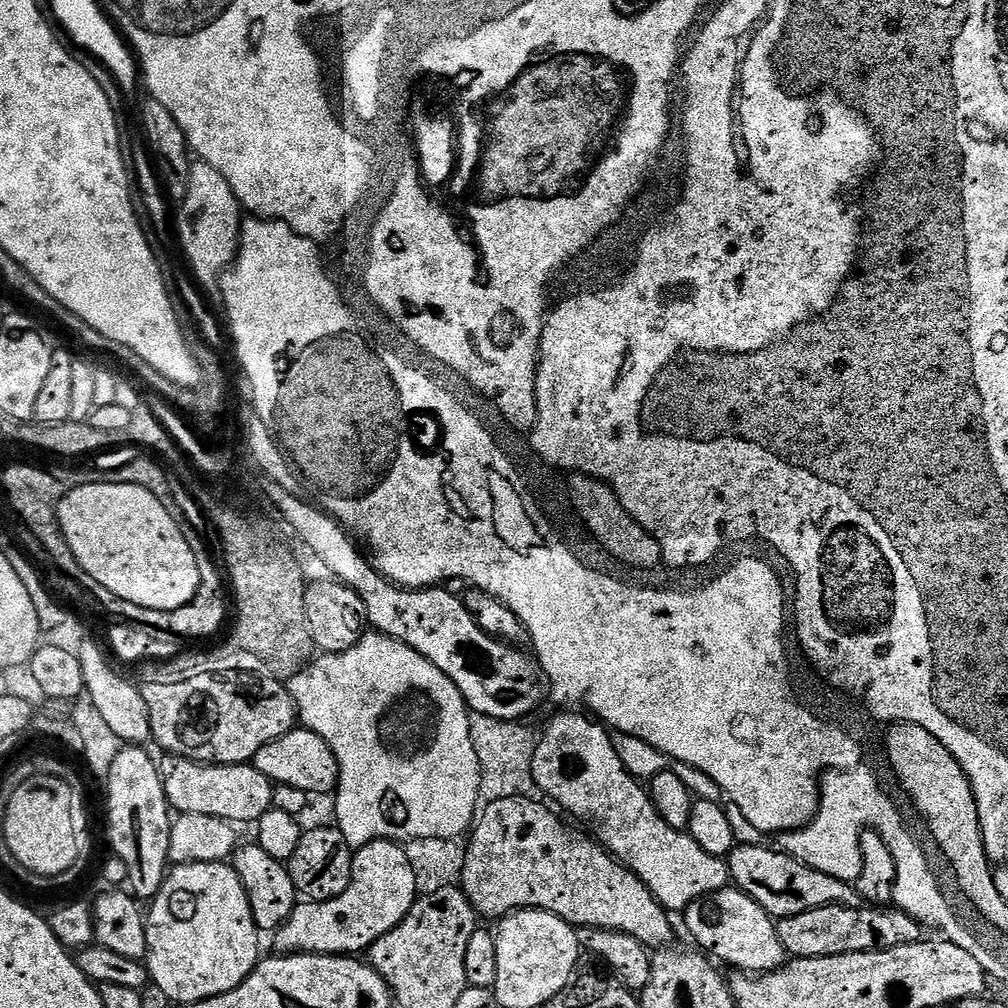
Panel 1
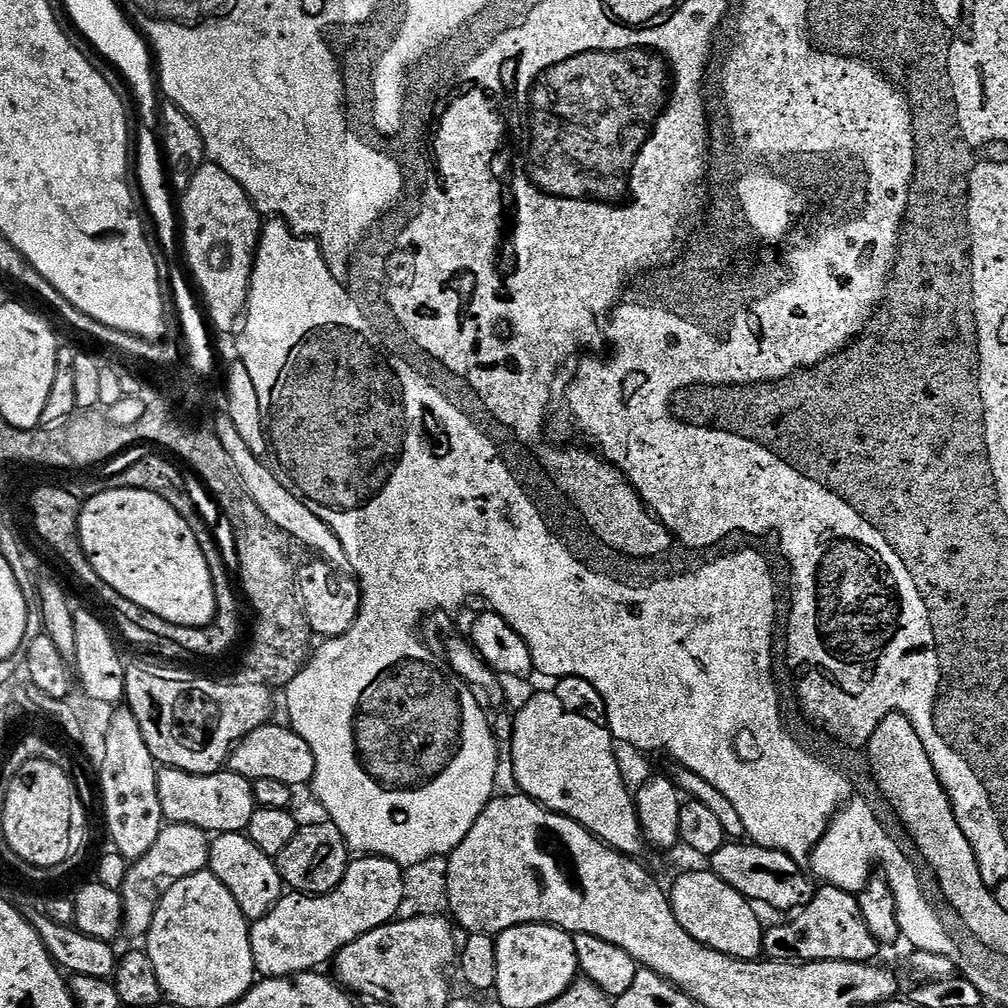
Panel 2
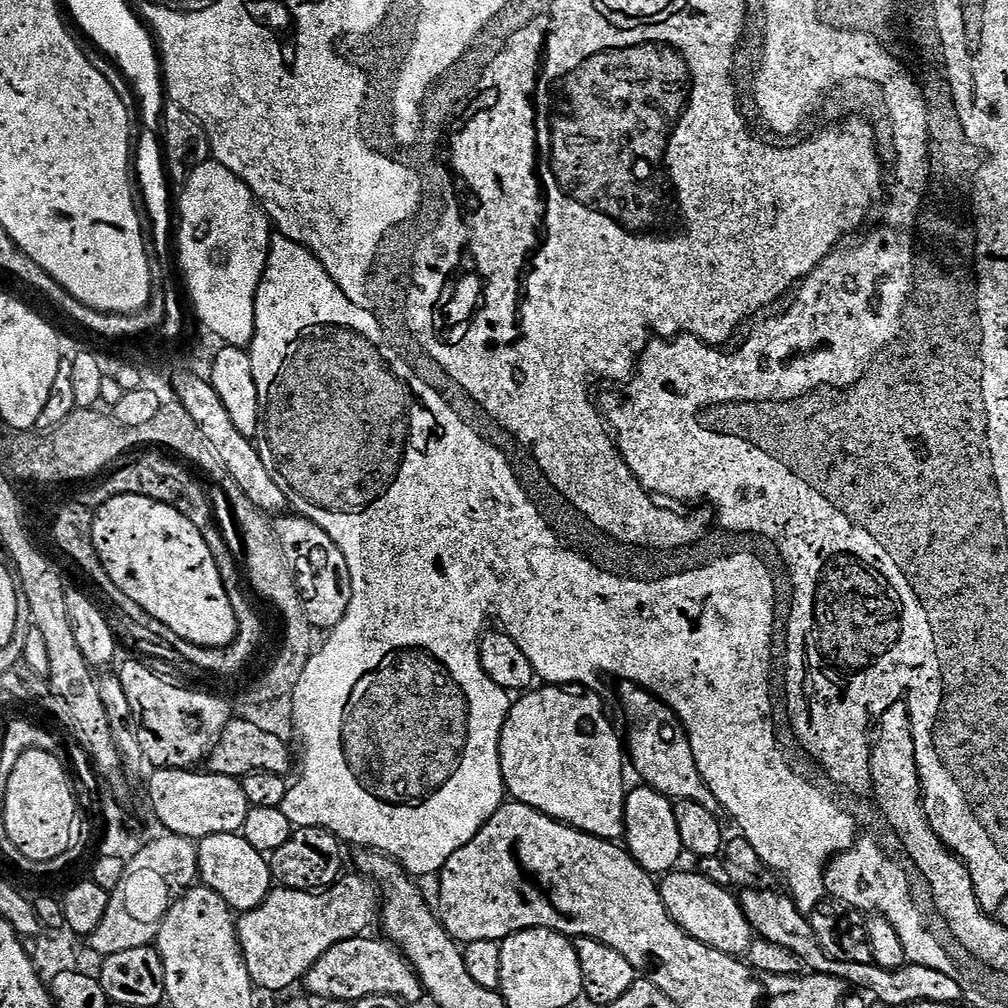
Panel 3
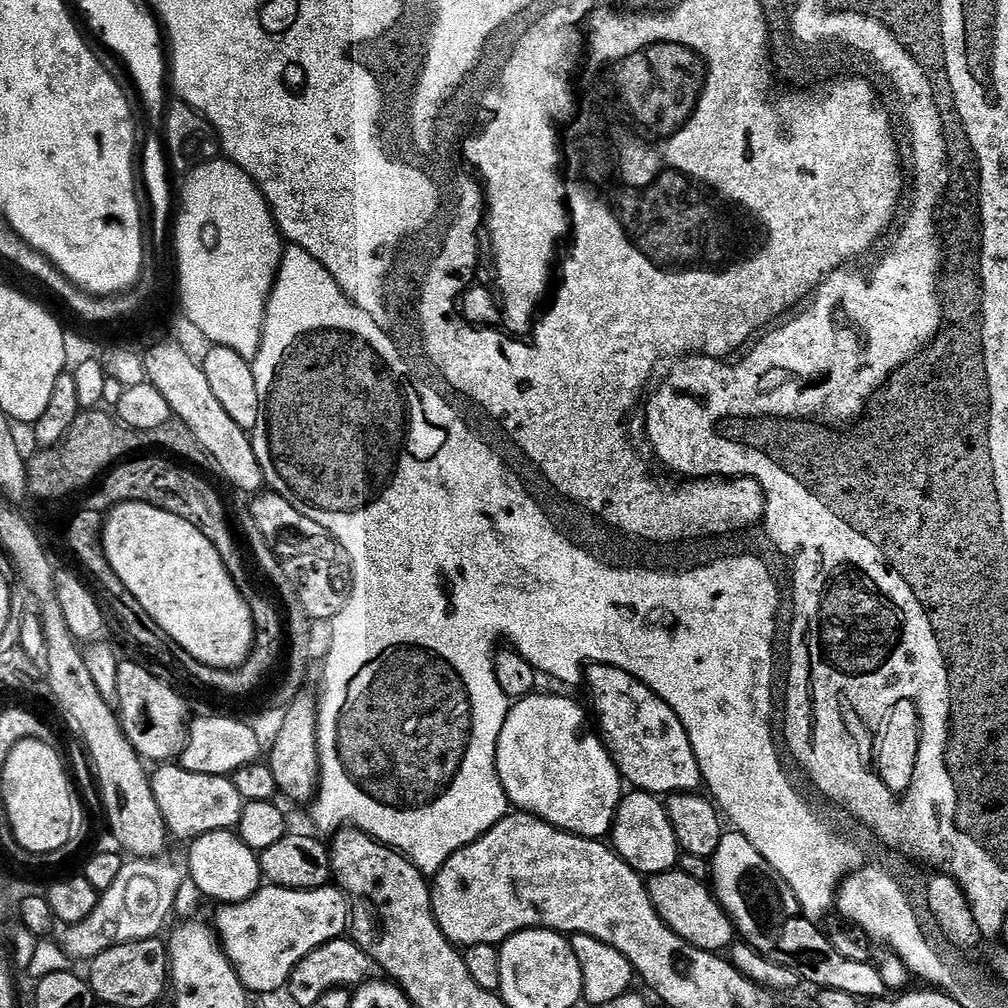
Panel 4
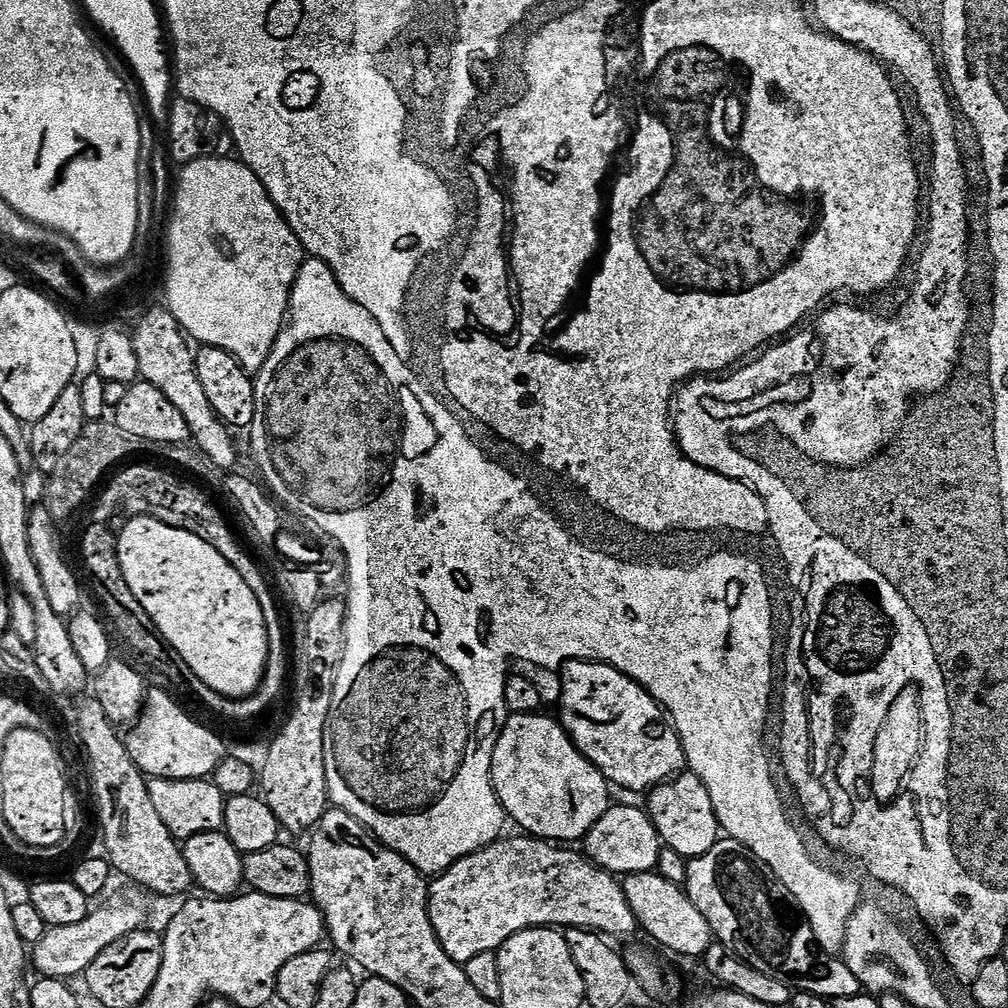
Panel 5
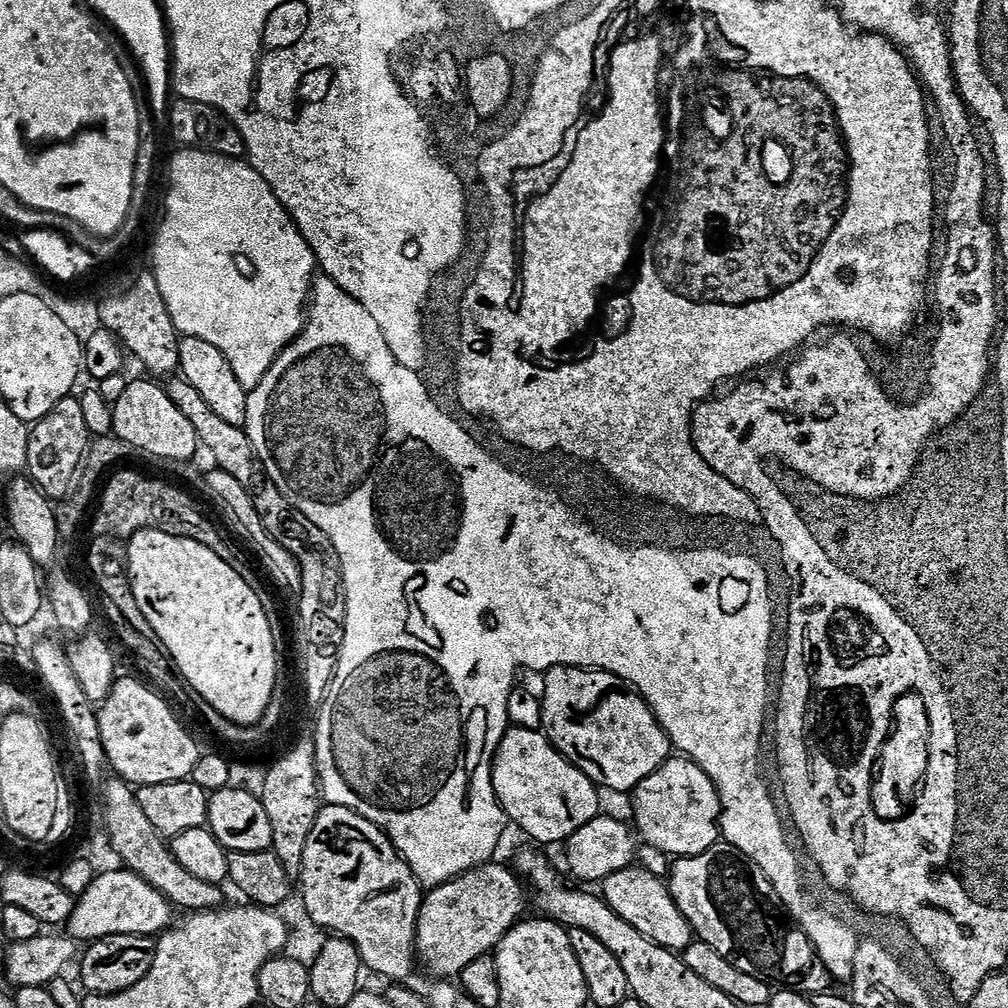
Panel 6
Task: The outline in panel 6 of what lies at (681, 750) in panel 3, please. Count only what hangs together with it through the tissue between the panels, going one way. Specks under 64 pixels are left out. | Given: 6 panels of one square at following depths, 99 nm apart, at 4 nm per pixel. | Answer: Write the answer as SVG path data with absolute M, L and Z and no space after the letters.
M563 664L548 669L543 680L542 731L548 737L548 741L571 764L578 766L578 770L582 770L586 778L594 781L597 788L631 793L632 789L637 788L646 778L650 778L650 774L654 774L654 770L658 770L658 766L662 766L669 756L673 755L672 740L664 733L664 728L650 710L650 706L632 689L632 685L618 678L613 672L571 668Z

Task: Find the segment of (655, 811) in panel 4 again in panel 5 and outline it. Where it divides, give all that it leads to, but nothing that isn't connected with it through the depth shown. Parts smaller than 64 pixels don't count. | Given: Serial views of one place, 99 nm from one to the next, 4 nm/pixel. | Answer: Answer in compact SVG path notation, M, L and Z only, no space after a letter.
M613 803L606 810L606 814L602 814L598 822L594 822L594 826L582 841L583 855L596 867L604 868L620 878L639 872L656 871L661 847L660 835L647 811L643 807L635 808L632 804Z

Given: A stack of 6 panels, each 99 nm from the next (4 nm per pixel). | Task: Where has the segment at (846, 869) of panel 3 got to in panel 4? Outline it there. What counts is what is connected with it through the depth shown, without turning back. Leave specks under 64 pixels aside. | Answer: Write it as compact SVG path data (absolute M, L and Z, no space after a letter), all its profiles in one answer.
M879 866L859 869L841 884L835 911L849 925L859 928L869 941L877 940L878 943L885 944L889 948L888 952L900 959L915 979L917 976L918 979L925 980L925 985L950 994L951 975L934 954L932 940L924 933L907 894L900 889L900 884L899 879L888 876Z

